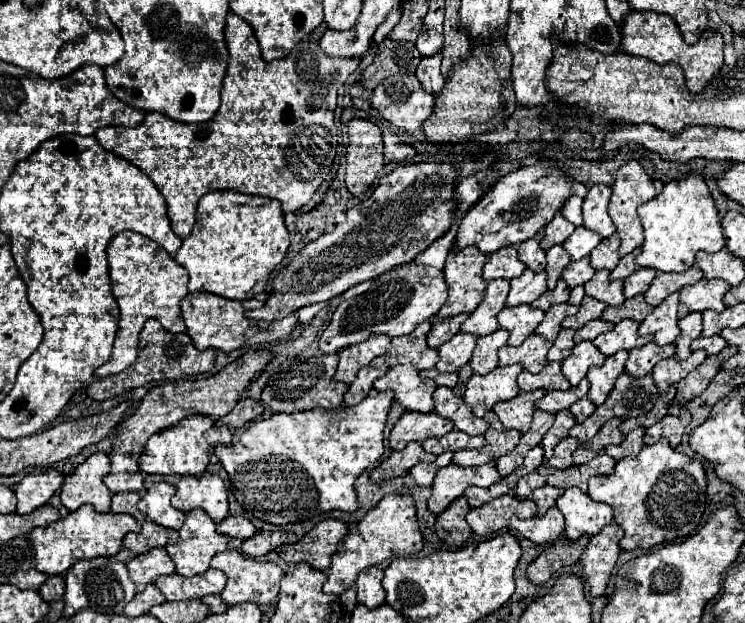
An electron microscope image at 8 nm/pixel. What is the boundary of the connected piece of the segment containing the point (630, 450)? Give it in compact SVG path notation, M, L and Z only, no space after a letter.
M636 428L636 430L632 430L632 432L624 438L622 444L618 444L618 446L606 446L604 452L606 452L610 458L614 458L614 460L622 460L622 458L626 458L626 456L636 458L638 452L644 448L644 442L642 442L644 432L646 432L644 428Z

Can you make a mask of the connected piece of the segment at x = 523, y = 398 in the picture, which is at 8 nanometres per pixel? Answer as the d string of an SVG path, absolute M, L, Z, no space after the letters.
M534 390L534 392L520 392L516 398L506 400L496 404L492 410L500 418L504 428L514 428L520 432L528 432L532 414L534 414L534 404L538 398L542 398L546 390Z

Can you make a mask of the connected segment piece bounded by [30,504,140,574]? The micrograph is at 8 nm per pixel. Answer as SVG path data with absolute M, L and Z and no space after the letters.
M90 504L80 506L76 512L70 512L66 518L46 526L36 528L30 534L34 546L34 566L44 574L66 574L78 560L96 558L96 556L114 556L122 548L122 540L128 532L138 532L140 524L128 514L96 512Z

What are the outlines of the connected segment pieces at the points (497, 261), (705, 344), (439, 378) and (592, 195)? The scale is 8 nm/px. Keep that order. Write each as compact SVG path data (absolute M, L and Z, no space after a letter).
M504 246L488 256L488 262L484 264L484 278L486 280L494 280L494 278L512 280L524 270L526 270L526 264L518 260L516 246Z
M700 336L700 338L696 338L696 340L692 342L692 350L702 348L702 350L706 350L708 354L720 354L726 346L728 346L728 342L726 342L722 336L710 336L710 338Z
M436 368L422 370L422 372L420 372L420 376L422 376L422 378L432 378L432 380L436 380L436 384L438 384L438 386L448 386L448 388L454 388L454 386L456 386L456 382L458 382L458 374L456 374L456 372L442 374L442 372L438 372Z
M596 184L590 188L584 198L584 226L598 232L602 238L608 238L616 232L614 222L608 216L608 202L612 196L612 188L606 184Z

